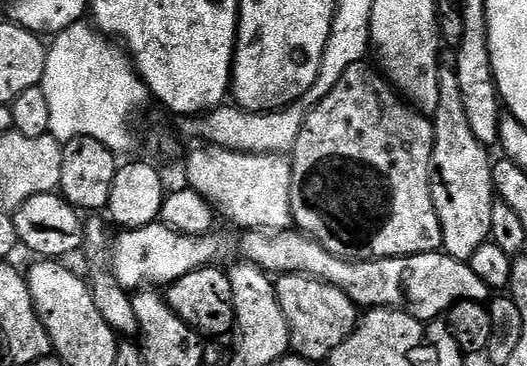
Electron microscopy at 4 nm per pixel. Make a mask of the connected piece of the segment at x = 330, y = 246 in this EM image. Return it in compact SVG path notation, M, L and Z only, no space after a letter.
M362 61L351 65L343 77L339 77L339 85L319 105L315 105L305 118L303 129L299 133L299 141L295 141L291 152L293 176L291 177L291 213L296 230L300 234L309 236L327 253L331 253L340 259L349 259L353 263L367 263L376 259L394 259L404 255L422 255L432 251L440 251L443 247L443 229L433 208L433 184L431 172L433 170L433 124L421 112L413 110L396 90L387 82L384 75L376 66Z

